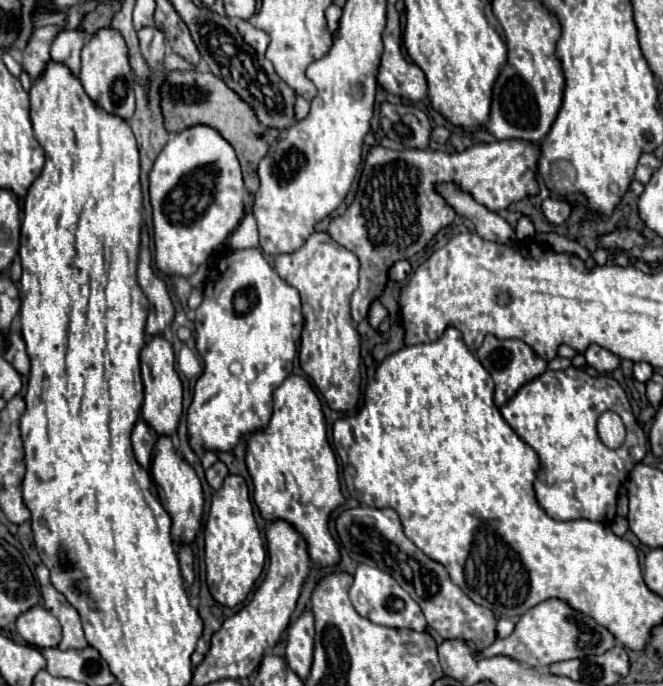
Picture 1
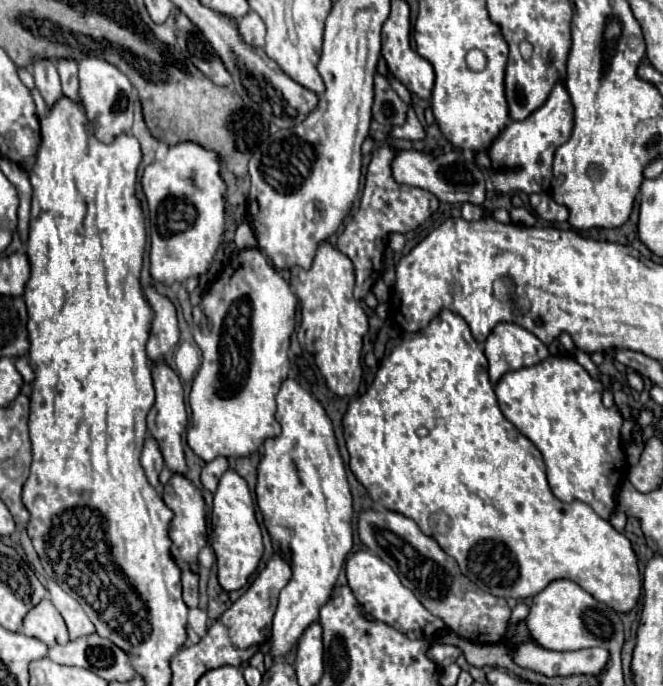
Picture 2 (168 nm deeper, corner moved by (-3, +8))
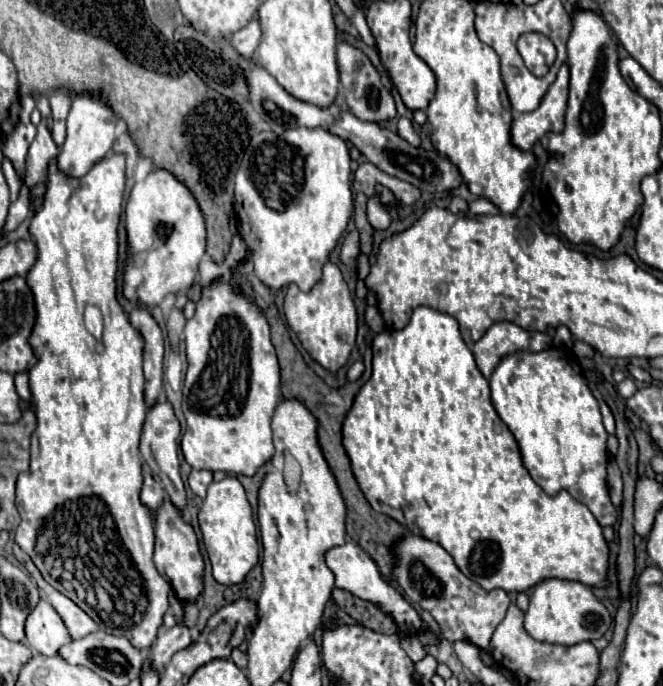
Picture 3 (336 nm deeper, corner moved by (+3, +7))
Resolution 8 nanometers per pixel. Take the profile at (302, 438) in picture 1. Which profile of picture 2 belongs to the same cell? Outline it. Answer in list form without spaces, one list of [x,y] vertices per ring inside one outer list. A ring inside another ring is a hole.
[[[286,380],[278,392],[276,420],[282,424],[282,434],[268,438],[264,444],[264,456],[258,466],[256,500],[264,518],[264,526],[292,568],[290,582],[278,596],[278,608],[274,614],[270,642],[272,658],[286,658],[302,632],[318,620],[318,610],[330,600],[340,570],[348,552],[352,550],[352,494],[346,478],[346,468],[334,438],[332,422],[326,416],[318,400],[312,398],[296,380]]]

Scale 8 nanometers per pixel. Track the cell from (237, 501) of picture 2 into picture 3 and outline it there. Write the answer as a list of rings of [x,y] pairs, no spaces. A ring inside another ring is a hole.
[[[236,477],[214,481],[208,487],[208,495],[198,513],[198,521],[200,521],[200,531],[202,531],[208,559],[212,563],[214,579],[220,585],[240,583],[248,575],[248,571],[258,563],[256,525],[254,525],[252,507],[246,499],[246,491],[242,483]]]

